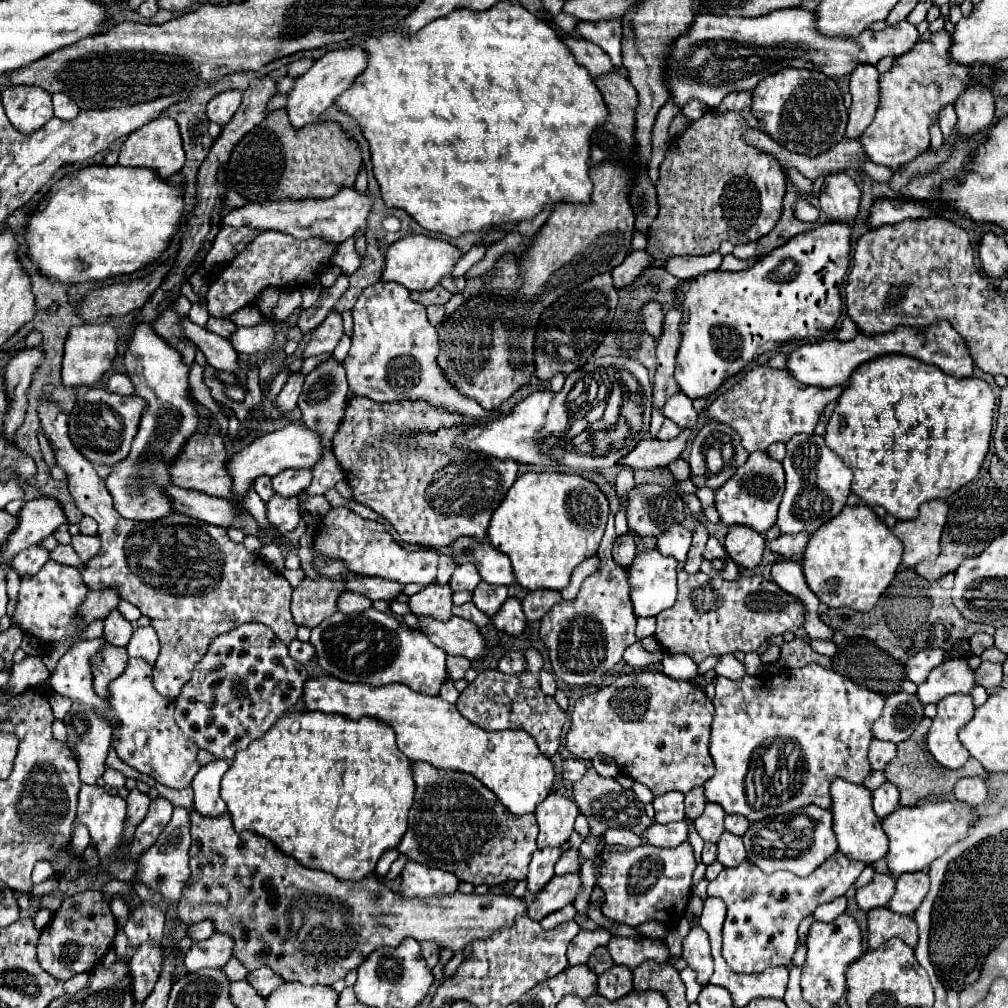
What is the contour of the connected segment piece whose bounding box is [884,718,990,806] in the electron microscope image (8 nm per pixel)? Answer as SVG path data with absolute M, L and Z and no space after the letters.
M924 718L918 728L914 730L914 734L900 742L898 744L898 754L896 758L886 766L886 778L888 782L896 784L898 790L900 790L900 804L902 806L914 806L916 802L924 800L924 798L940 798L942 794L950 794L954 790L954 784L960 780L960 778L966 778L966 776L980 776L984 780L988 780L990 772L986 772L982 768L982 764L974 758L970 758L962 768L958 770L948 770L944 766L940 766L932 756L930 752L926 750L926 734L928 734L928 728L932 726L932 718Z

